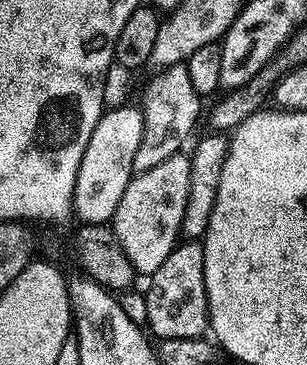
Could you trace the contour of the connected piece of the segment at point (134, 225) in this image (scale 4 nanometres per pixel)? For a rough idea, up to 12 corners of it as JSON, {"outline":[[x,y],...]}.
{"outline":[[190,162],[135,173],[110,227],[137,273],[182,236]]}

